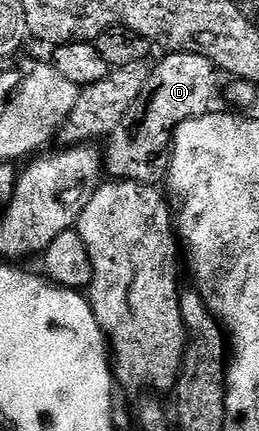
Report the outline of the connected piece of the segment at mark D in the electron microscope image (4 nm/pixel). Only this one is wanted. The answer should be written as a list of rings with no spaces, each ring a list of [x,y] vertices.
[[[168,52],[161,56],[164,57],[157,62],[156,68],[154,64],[149,71],[146,86],[142,86],[142,94],[138,94],[138,102],[134,102],[134,106],[126,110],[126,118],[122,118],[122,122],[118,122],[111,136],[107,137],[108,149],[105,147],[102,152],[102,168],[113,180],[163,185],[168,174],[172,135],[176,133],[176,128],[182,126],[182,122],[205,116],[213,107],[212,99],[218,96],[218,69],[210,62],[210,58],[202,58],[202,54],[189,52]]]

